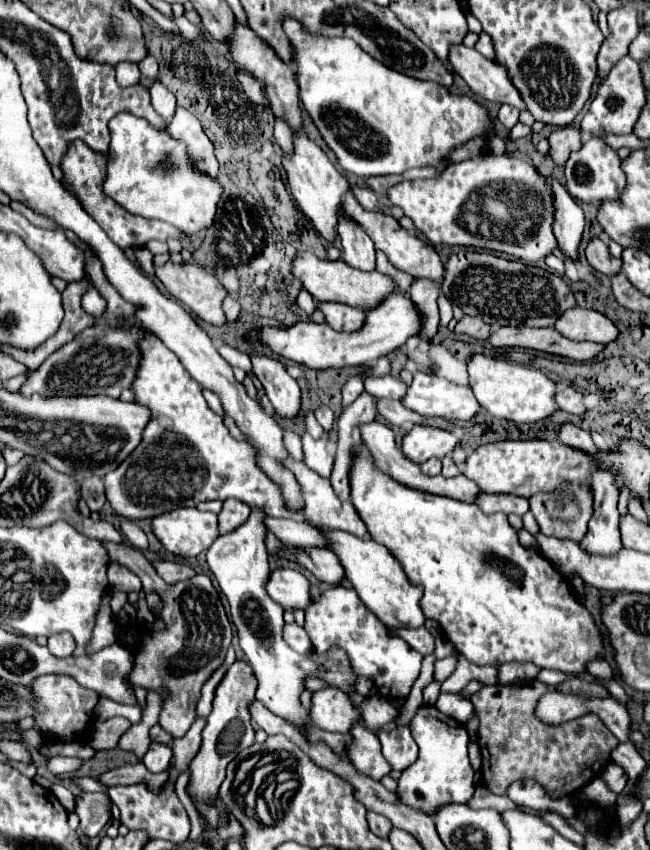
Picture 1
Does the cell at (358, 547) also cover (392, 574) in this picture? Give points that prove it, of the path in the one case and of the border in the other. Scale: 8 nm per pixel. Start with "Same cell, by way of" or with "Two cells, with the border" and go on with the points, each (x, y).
Same cell, by way of (380, 560)

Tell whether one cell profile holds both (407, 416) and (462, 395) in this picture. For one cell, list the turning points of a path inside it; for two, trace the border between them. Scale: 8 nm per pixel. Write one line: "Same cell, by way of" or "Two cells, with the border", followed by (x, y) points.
Two cells, with the border (401, 401), (406, 408), (421, 414), (423, 417), (442, 417), (457, 423)

